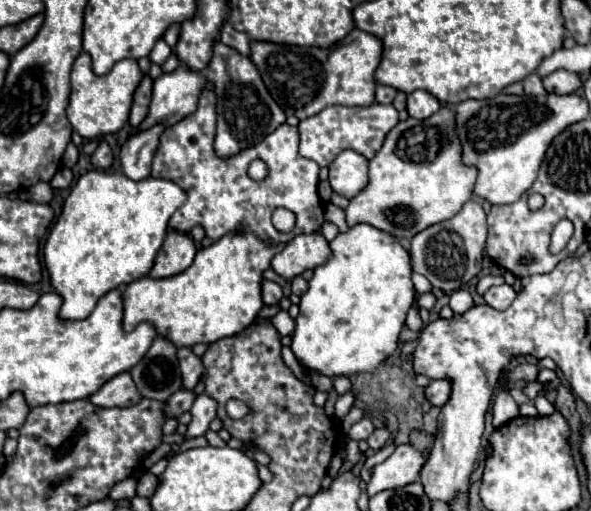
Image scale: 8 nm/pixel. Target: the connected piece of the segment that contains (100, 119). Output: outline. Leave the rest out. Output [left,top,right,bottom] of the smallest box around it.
[67,53,143,139]

